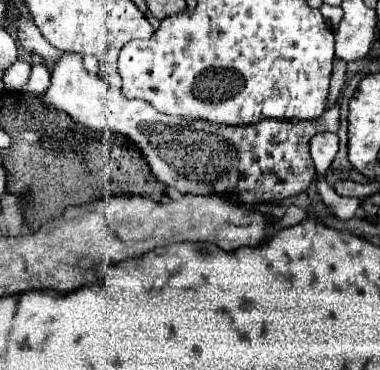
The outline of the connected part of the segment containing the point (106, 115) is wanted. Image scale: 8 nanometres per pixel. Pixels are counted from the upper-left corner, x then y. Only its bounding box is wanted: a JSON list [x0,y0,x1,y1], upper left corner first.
[43,52,339,204]

